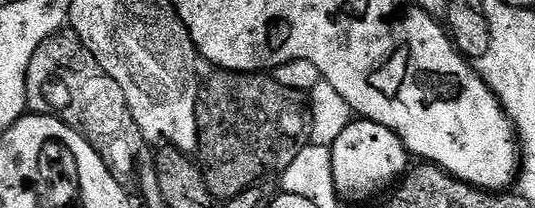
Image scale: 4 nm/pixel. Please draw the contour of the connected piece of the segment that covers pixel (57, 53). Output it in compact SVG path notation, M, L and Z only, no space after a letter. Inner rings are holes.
M73 32L51 35L29 60L27 105L32 111L50 114L71 126L103 157L109 172L118 182L130 184L135 178L139 149L145 146L143 133L132 122L117 80L97 64L93 52Z

